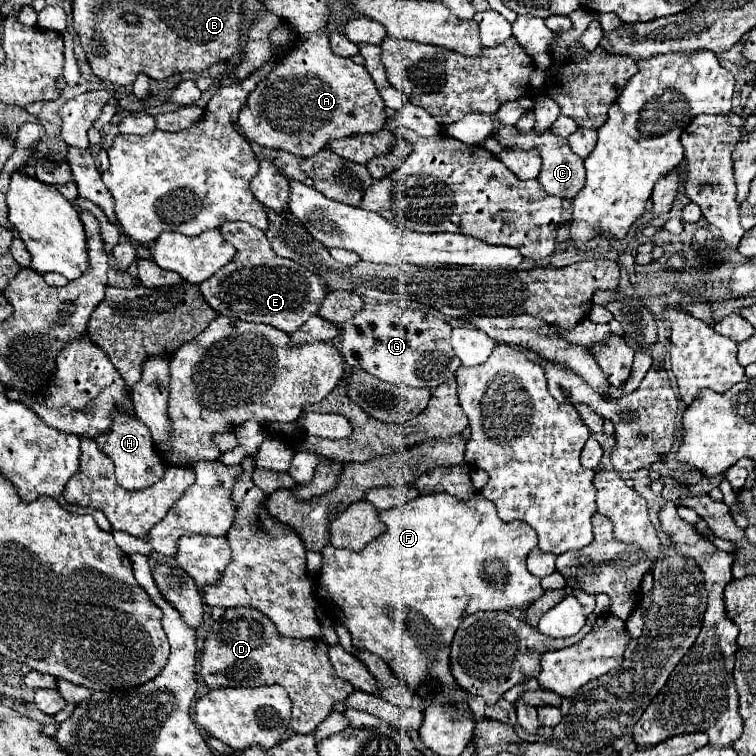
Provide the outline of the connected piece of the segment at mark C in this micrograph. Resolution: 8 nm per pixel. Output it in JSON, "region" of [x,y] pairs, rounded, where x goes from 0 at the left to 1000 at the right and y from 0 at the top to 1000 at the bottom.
{"region":[[[653,165],[651,179],[661,187],[661,192],[667,192],[669,197],[680,197],[680,200],[712,200],[717,208],[717,224],[712,231],[714,245],[720,247],[720,253],[725,258],[735,258],[743,263],[757,263],[762,261],[762,255],[770,250],[772,245],[772,210],[765,208],[762,202],[757,202],[751,184],[733,179],[728,171],[722,171],[720,176],[709,176],[706,171],[701,173],[688,173],[683,171],[683,165]]]}

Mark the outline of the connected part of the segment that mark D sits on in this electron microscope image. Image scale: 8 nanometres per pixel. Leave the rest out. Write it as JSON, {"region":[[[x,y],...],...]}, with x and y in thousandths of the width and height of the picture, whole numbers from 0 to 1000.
{"region":[[[310,803],[296,811],[296,816],[278,832],[270,845],[267,866],[265,866],[265,896],[278,911],[288,909],[347,909],[368,903],[373,906],[386,927],[386,964],[392,970],[410,970],[415,967],[442,938],[447,927],[455,927],[460,919],[468,917],[468,909],[460,901],[444,896],[439,877],[434,874],[434,856],[429,848],[421,845],[386,845],[365,837],[360,821],[333,803]]]}

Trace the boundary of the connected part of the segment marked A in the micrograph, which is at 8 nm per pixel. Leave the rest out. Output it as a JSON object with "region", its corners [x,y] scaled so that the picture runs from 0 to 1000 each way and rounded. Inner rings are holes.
{"region":[[[434,38],[405,44],[394,60],[339,112],[315,152],[315,173],[354,197],[413,208],[434,187],[474,176],[500,176],[511,163],[508,134],[500,128],[487,94],[466,78],[452,78],[434,60]],[[339,155],[339,160],[323,160]]]}

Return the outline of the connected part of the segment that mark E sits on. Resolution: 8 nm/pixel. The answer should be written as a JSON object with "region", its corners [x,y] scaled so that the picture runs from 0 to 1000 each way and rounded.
{"region":[[[315,292],[296,295],[291,308],[312,327],[312,337],[283,366],[262,377],[265,388],[288,417],[333,427],[352,427],[370,438],[386,440],[421,411],[426,396],[434,390],[431,377],[426,377],[426,372],[399,351],[368,340],[360,332],[349,306]]]}

